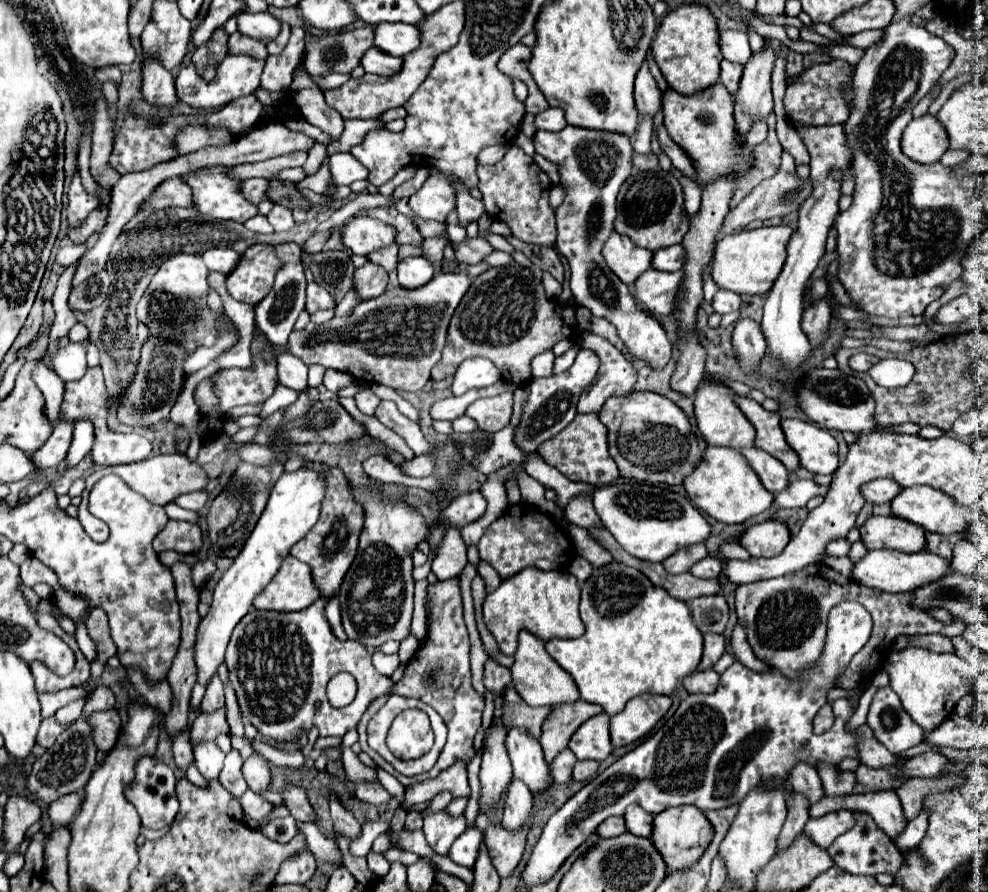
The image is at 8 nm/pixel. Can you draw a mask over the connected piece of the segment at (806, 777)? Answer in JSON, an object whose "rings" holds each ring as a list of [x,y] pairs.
{"rings":[[[798,762],[798,764],[790,770],[788,786],[790,786],[792,790],[798,790],[798,792],[806,794],[812,804],[824,794],[824,790],[820,788],[820,778],[818,778],[816,768],[814,768],[814,766],[808,766],[806,762]]]}

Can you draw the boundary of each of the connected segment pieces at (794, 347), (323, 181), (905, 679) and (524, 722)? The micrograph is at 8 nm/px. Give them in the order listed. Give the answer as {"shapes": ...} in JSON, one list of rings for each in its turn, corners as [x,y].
{"shapes":[[[[840,124],[838,126],[818,126],[818,128],[796,126],[796,130],[798,130],[798,134],[800,134],[802,142],[806,144],[810,158],[812,158],[810,180],[812,180],[814,190],[806,198],[806,202],[800,206],[798,230],[792,234],[792,238],[788,242],[788,258],[786,258],[784,270],[780,272],[772,290],[768,292],[768,298],[766,298],[766,304],[764,304],[764,316],[762,316],[762,330],[764,330],[766,342],[772,350],[772,354],[776,358],[784,360],[786,368],[800,366],[812,350],[806,334],[800,328],[802,310],[804,310],[802,292],[804,292],[812,272],[816,270],[820,258],[824,256],[828,230],[834,226],[834,220],[840,214],[838,200],[842,196],[842,192],[840,192],[842,180],[832,178],[832,172],[838,170],[844,178],[844,176],[850,174],[850,166],[852,166],[852,150],[848,146],[844,126],[840,126]]],[[[325,164],[321,166],[315,174],[311,175],[309,179],[307,177],[304,180],[298,182],[297,188],[299,190],[307,188],[317,194],[323,194],[330,184],[330,177],[329,166],[328,164]]],[[[906,648],[902,652],[892,652],[888,662],[884,662],[884,670],[890,674],[892,690],[900,696],[904,708],[920,724],[926,732],[932,726],[938,726],[954,712],[956,702],[972,692],[972,672],[970,664],[958,658],[956,654],[936,654],[920,648]]],[[[510,686],[508,694],[504,696],[504,722],[508,726],[508,730],[512,726],[524,726],[528,728],[532,734],[536,734],[536,738],[540,738],[540,730],[542,730],[542,722],[548,716],[550,708],[532,708],[528,706],[520,694]]]]}

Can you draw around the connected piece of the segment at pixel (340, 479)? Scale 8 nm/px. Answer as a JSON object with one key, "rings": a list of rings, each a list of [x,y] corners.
{"rings":[[[330,468],[326,472],[326,480],[328,480],[328,490],[326,490],[326,498],[322,502],[320,520],[300,542],[296,542],[292,546],[290,554],[296,556],[298,560],[310,564],[316,586],[320,586],[324,598],[330,598],[332,594],[338,592],[348,566],[352,564],[352,560],[356,556],[358,536],[364,526],[364,510],[354,500],[352,486],[348,484],[348,478],[344,476],[344,472],[340,468]]]}

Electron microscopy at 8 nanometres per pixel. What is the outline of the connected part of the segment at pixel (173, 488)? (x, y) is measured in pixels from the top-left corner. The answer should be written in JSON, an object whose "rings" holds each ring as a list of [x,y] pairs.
{"rings":[[[172,454],[172,456],[152,456],[152,458],[146,458],[142,462],[134,462],[134,464],[126,464],[126,466],[108,466],[108,468],[100,468],[98,472],[94,472],[90,478],[86,478],[86,488],[82,492],[82,502],[78,506],[80,510],[80,522],[82,520],[88,520],[92,518],[90,512],[88,512],[88,494],[92,490],[92,486],[106,474],[116,474],[120,476],[134,492],[142,494],[146,500],[150,500],[152,504],[168,504],[172,502],[176,496],[180,494],[186,494],[186,492],[194,492],[194,490],[202,490],[206,484],[208,484],[208,476],[206,472],[198,466],[198,464],[192,464],[184,454]]]}

